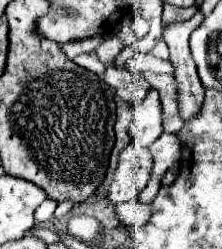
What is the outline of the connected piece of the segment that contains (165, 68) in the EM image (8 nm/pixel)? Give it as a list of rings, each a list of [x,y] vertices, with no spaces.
[[[138,53],[135,54],[127,63],[125,69],[135,74],[139,71],[153,71],[156,73],[171,73],[173,74],[174,68],[169,60],[161,60],[149,54]]]

